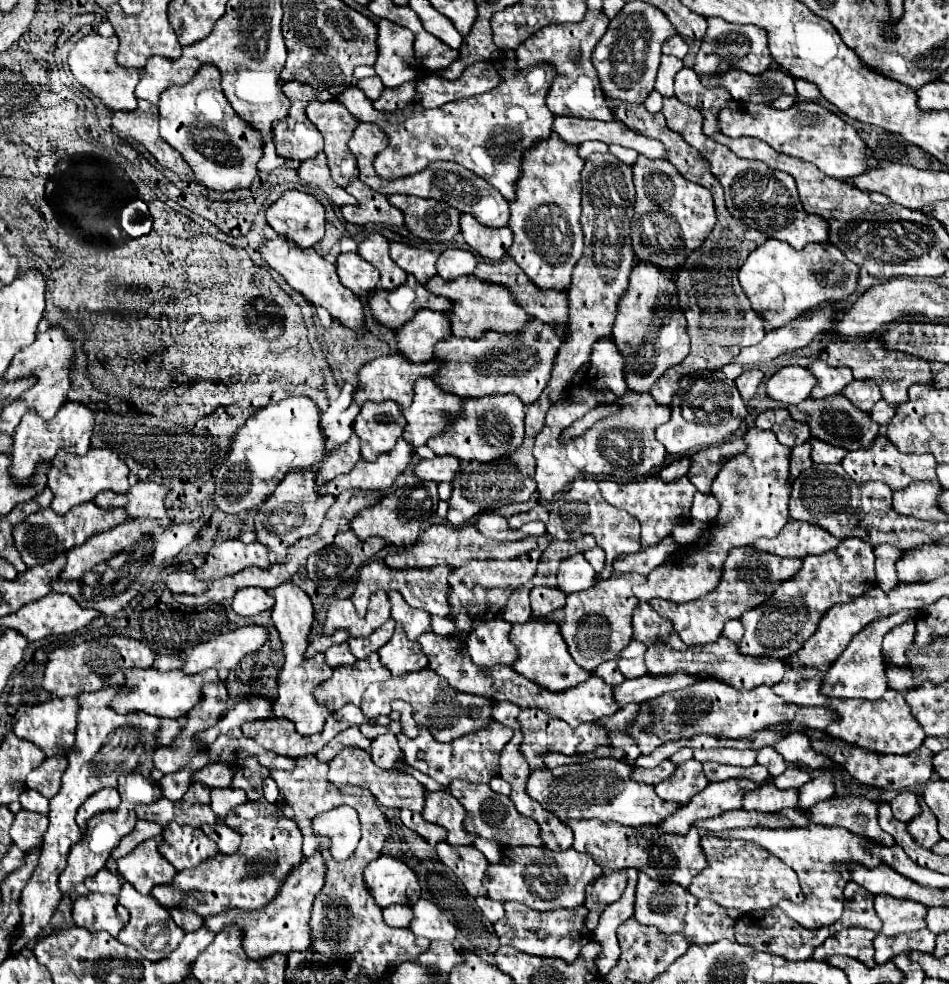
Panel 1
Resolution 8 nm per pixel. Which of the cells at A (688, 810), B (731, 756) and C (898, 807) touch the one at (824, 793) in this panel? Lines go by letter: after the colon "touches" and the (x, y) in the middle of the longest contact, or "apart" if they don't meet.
A: apart
B: apart
C: apart

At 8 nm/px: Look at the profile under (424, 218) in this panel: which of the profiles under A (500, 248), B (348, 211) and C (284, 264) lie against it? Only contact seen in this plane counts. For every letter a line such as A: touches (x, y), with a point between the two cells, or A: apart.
A: touches (458, 224)
B: touches (396, 208)
C: apart

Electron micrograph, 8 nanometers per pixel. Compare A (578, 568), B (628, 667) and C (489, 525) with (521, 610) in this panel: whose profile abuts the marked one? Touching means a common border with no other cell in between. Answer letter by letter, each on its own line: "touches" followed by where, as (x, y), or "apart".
A: apart
B: apart
C: apart

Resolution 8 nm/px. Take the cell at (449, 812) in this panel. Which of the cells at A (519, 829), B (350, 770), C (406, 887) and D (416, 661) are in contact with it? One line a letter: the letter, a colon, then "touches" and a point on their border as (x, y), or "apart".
A: touches (465, 813)
B: touches (423, 802)
C: apart
D: apart

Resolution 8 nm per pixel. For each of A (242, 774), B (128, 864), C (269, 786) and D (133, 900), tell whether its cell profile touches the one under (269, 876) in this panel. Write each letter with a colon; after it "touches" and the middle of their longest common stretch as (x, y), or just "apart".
A: touches (255, 800)
B: touches (166, 883)
C: touches (268, 802)
D: touches (158, 901)

